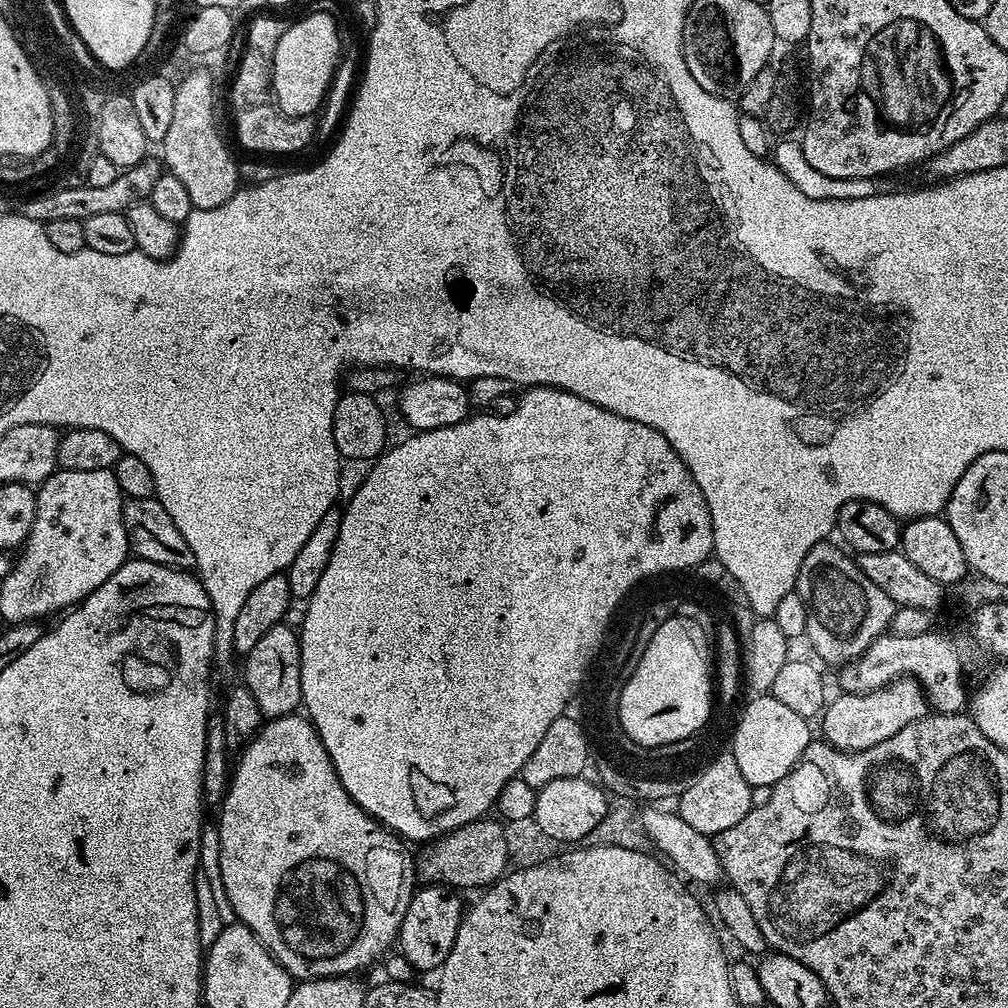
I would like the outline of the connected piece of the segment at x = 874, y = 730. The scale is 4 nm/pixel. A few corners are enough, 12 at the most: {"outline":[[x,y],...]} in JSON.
{"outline":[[918,680],[840,694],[823,739],[861,752],[929,715]]}

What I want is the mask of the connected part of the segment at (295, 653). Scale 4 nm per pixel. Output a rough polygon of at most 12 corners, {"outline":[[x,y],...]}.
{"outline":[[275,624],[243,657],[265,718],[302,704],[300,638]]}

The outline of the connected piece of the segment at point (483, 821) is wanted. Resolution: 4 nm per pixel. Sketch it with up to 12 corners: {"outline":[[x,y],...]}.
{"outline":[[481,818],[415,857],[428,886],[483,890],[509,867],[505,825]]}

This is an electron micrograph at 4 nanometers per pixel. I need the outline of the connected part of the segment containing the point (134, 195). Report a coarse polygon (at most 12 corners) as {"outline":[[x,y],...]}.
{"outline":[[146,158],[110,186],[79,182],[32,196],[22,215],[84,221],[147,201],[162,171]]}

